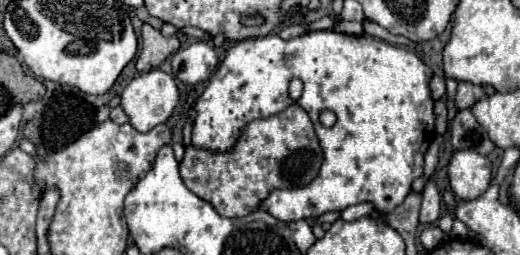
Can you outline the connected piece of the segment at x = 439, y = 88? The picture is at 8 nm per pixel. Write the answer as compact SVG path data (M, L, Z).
M434 76L434 78L432 78L432 82L430 82L430 90L432 90L432 98L434 98L434 100L444 98L444 94L446 94L446 84L444 84L444 78Z

